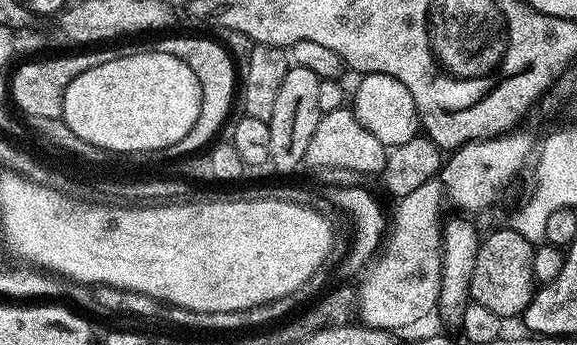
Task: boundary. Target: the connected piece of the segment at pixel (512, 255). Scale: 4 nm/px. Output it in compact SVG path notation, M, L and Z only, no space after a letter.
M503 226L499 232L492 232L488 236L483 235L478 245L476 266L472 266L470 300L500 317L521 317L536 291L532 270L534 249L531 240L524 238L524 234L516 234L516 230L509 226Z

